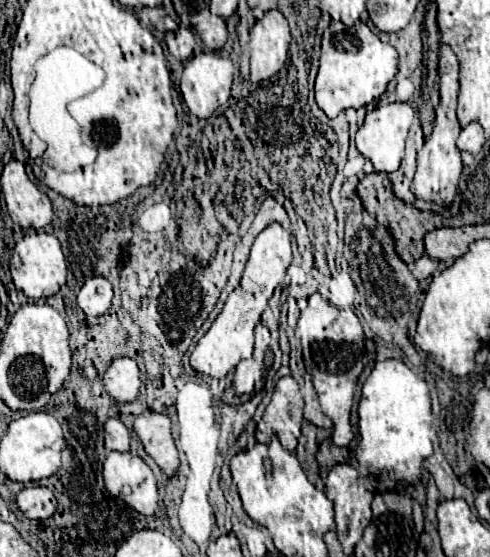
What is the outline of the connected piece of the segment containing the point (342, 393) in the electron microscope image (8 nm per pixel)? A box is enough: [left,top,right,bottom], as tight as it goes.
[297,294,365,446]

